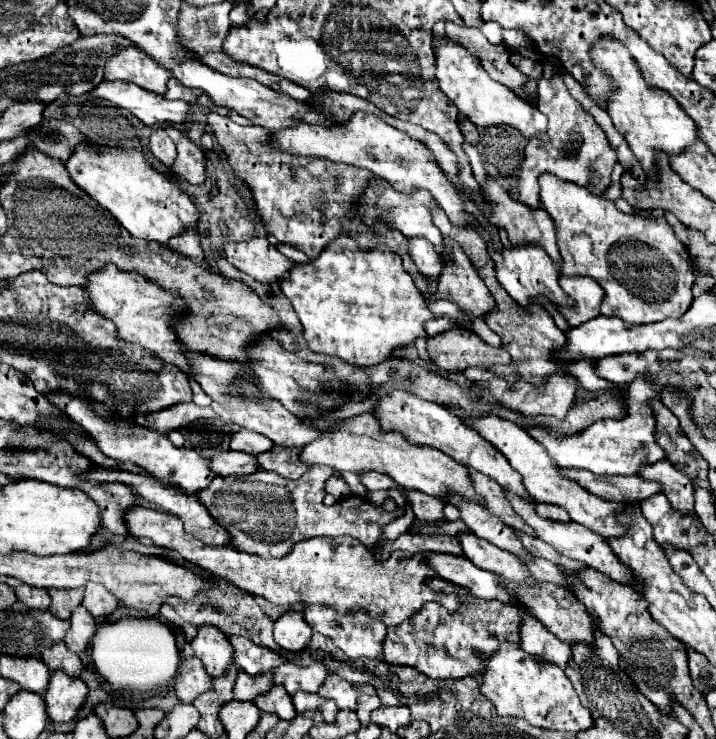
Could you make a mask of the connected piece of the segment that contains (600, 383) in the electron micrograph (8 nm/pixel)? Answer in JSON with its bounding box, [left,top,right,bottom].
[566,361,614,391]

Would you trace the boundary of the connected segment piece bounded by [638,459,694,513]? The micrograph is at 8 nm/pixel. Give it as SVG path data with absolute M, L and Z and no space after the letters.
M668 459L662 463L646 463L640 471L640 477L650 481L660 481L664 485L664 495L668 501L672 501L674 509L680 509L680 513L694 511L694 487L688 475L684 475L680 469L676 469Z

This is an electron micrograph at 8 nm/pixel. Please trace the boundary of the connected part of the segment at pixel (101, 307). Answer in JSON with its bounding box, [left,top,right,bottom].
[86,265,188,373]

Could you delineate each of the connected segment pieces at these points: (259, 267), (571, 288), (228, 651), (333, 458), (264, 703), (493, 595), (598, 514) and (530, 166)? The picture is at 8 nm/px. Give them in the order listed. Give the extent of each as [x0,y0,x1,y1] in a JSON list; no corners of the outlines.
[[224,237,294,283],[558,275,604,327],[192,625,234,677],[300,413,482,503],[256,685,296,721],[424,553,514,603],[456,413,624,537],[518,73,616,207]]

